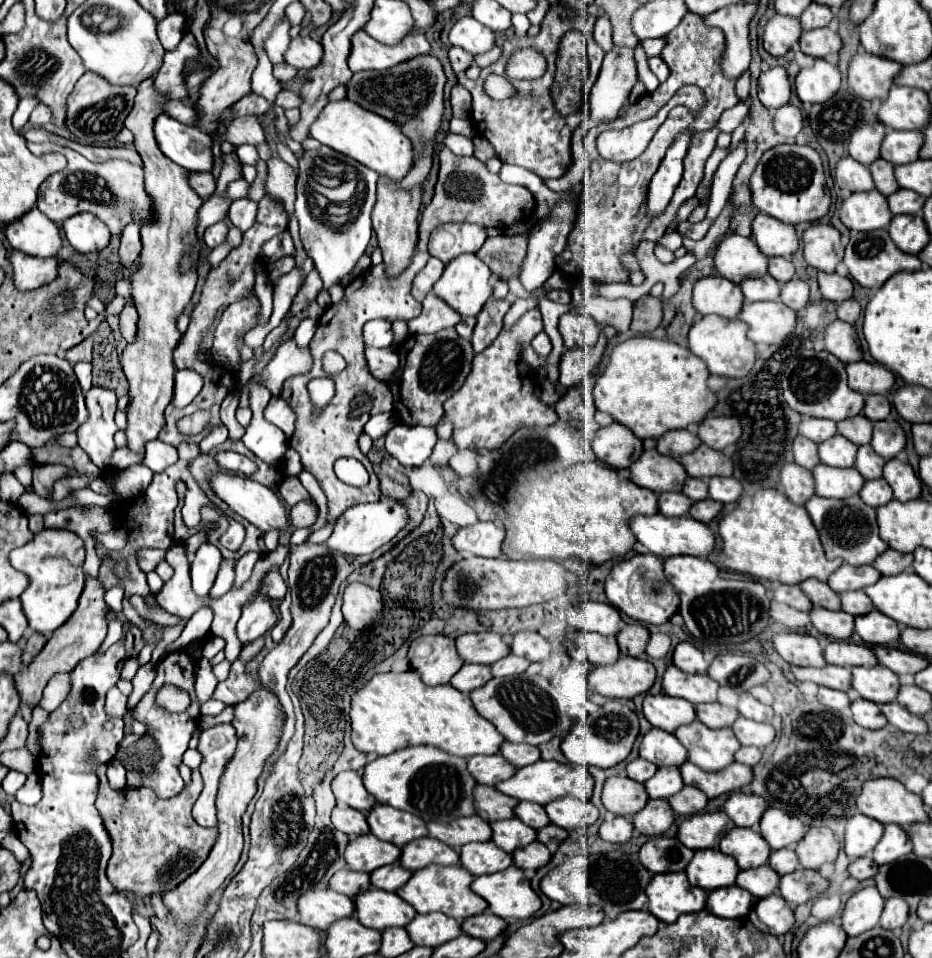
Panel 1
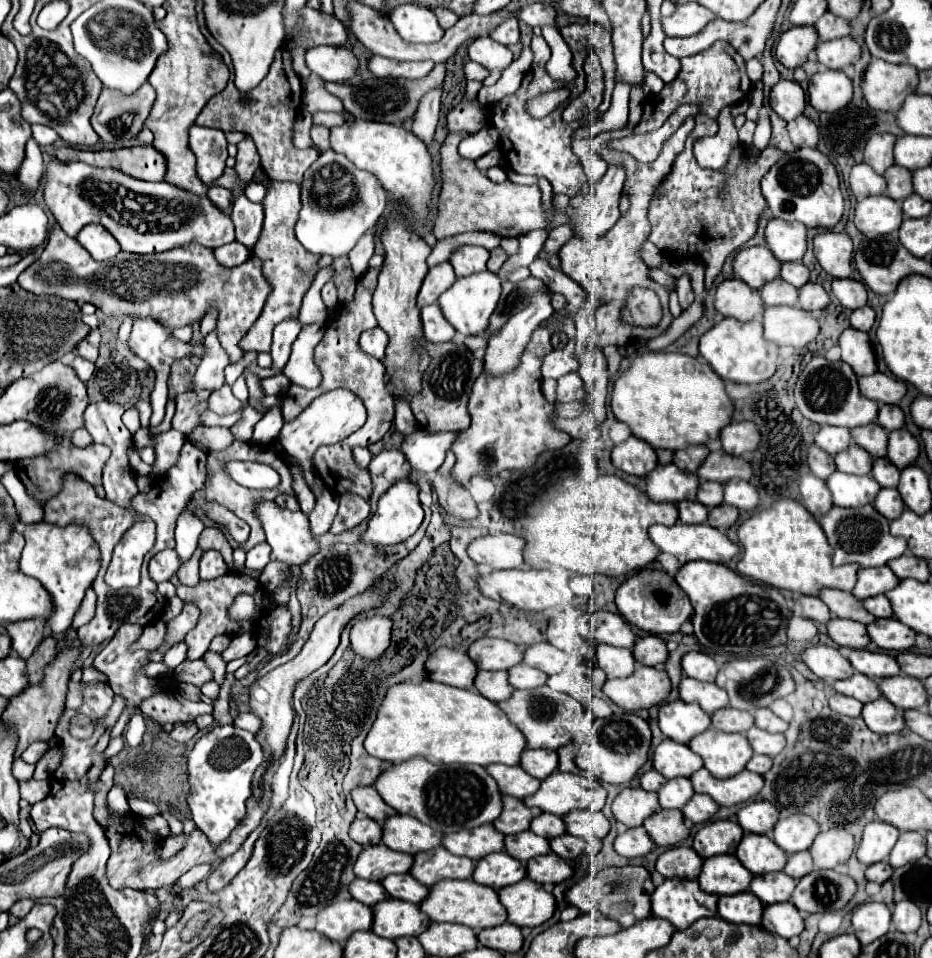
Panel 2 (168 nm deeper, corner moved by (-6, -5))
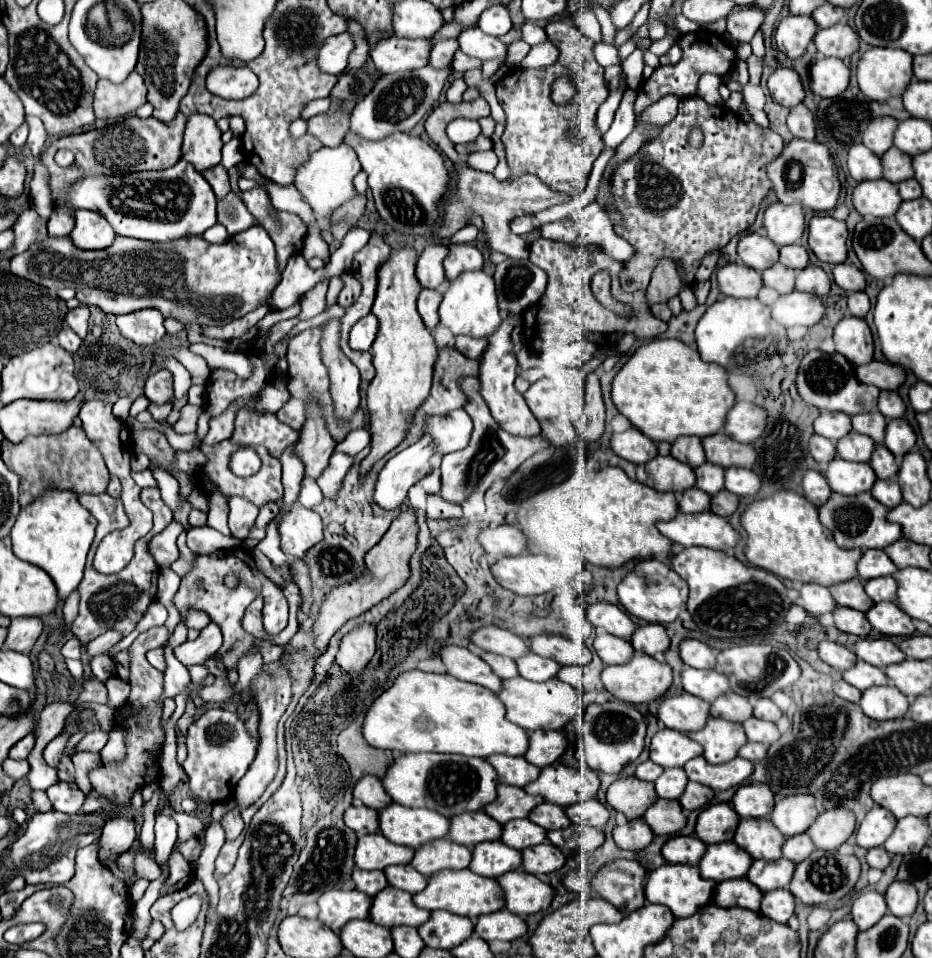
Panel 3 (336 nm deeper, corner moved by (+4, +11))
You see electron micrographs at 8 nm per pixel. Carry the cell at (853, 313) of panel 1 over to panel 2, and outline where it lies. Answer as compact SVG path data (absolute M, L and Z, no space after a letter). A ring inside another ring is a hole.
M864 306L864 308L854 310L852 316L850 316L852 328L864 330L864 332L868 332L874 326L874 320L876 320L876 314L874 314L874 310L870 306Z

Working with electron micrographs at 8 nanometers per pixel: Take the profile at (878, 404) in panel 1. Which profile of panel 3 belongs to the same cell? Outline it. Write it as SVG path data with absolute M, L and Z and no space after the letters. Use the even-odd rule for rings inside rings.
M882 390L878 396L878 410L886 418L902 418L904 416L904 402L894 390Z

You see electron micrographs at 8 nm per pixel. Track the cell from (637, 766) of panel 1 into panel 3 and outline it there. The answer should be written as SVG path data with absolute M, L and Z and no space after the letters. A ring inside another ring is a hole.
M646 760L636 766L636 778L646 780L646 782L654 782L656 776L660 776L660 772L662 772L662 768L658 764L654 764L652 760Z

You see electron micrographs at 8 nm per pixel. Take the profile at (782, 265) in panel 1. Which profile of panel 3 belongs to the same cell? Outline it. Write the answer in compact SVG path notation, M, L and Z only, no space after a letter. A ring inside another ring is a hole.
M800 244L782 246L782 248L780 248L780 262L782 262L786 268L802 270L802 268L808 264L808 252L806 252L806 248L802 248Z

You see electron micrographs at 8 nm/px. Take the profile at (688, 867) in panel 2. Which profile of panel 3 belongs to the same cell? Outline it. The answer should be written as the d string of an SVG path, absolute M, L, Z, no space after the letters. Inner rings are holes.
M674 836L662 846L662 856L672 864L696 866L704 854L704 844L696 836Z

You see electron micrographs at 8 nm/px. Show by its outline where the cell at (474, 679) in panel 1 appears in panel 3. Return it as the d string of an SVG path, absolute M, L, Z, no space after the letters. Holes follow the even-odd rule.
M486 652L486 654L482 654L482 660L484 660L484 662L492 668L492 672L494 672L496 676L500 676L502 680L518 676L518 672L516 672L516 664L514 664L512 658L506 658L506 656L498 656L498 654L490 654L490 652Z

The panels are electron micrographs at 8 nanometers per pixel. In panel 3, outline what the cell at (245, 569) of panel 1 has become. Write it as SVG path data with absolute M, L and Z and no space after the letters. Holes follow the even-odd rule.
M234 496L230 502L230 520L228 520L228 526L232 530L232 536L236 540L246 540L254 528L254 522L256 522L256 516L258 516L258 506L254 506L252 502L244 500L244 498L238 498Z

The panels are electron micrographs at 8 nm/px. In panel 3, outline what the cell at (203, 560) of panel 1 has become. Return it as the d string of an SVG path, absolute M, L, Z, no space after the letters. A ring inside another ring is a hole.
M200 526L200 528L188 530L188 548L196 556L206 556L206 554L214 554L218 550L230 550L230 548L238 548L238 546L240 546L240 542L236 538L224 536L210 526Z

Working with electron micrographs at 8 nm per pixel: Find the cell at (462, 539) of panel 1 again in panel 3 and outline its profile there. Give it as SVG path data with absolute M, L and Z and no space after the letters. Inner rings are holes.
M502 524L502 526L488 526L478 534L480 546L490 556L518 556L526 550L526 536L518 526Z

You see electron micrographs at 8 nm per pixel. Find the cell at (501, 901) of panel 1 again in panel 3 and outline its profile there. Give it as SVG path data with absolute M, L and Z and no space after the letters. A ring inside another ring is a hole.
M522 870L506 872L498 878L498 884L502 888L504 908L522 918L548 908L554 896L554 890L546 882Z

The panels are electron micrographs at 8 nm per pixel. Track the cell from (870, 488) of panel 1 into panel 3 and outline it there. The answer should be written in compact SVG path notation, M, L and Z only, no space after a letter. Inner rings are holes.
M876 480L876 484L872 486L872 496L888 508L894 508L902 502L902 492L896 480Z

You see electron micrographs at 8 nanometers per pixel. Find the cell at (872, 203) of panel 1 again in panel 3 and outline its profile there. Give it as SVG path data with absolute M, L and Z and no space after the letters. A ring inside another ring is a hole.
M884 178L860 182L852 192L852 204L862 216L876 216L876 218L894 216L900 202L902 200L900 194L896 192L896 184Z

